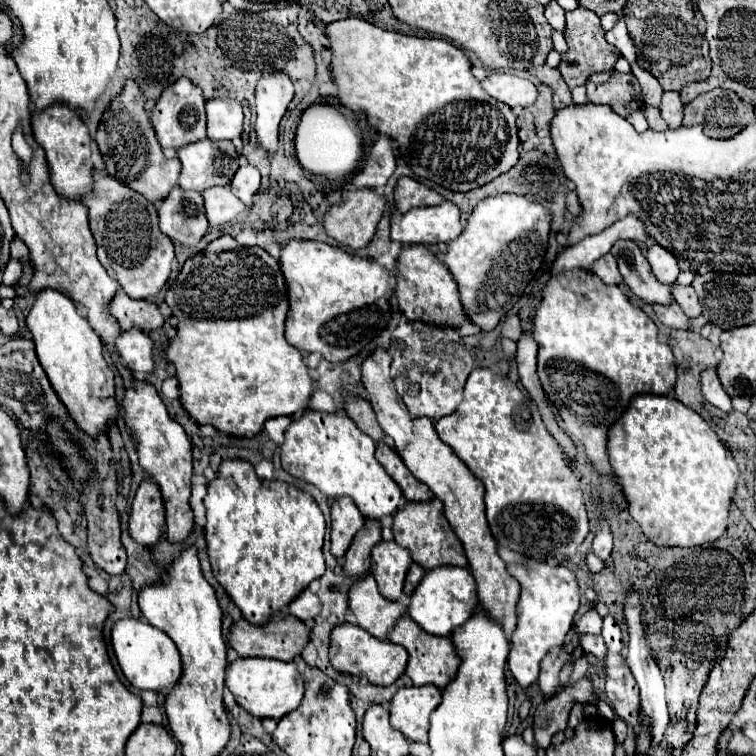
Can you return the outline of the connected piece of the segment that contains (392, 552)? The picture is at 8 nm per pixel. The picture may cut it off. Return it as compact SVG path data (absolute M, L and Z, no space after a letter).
M379 542L371 550L371 574L379 584L379 592L397 600L403 592L403 582L409 566L413 564L407 548L397 546L395 542Z

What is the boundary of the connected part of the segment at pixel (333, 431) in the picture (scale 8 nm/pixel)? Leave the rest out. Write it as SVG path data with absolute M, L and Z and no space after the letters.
M309 410L299 420L293 420L289 424L289 428L285 430L285 442L281 444L281 466L291 476L317 486L327 498L341 498L341 496L353 498L353 502L357 504L361 514L371 520L381 520L385 516L393 516L403 504L401 488L393 482L393 478L375 460L375 442L367 434L363 434L349 416Z

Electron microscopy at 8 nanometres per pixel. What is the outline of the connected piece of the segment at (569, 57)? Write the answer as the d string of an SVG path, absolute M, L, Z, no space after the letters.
M579 6L573 12L567 12L567 26L565 26L565 40L567 40L567 52L561 58L559 64L559 72L563 74L563 80L567 82L569 88L581 86L587 82L587 78L595 72L599 72L601 68L613 68L613 64L617 62L615 56L615 48L611 44L605 42L603 38L605 30L601 28L599 16L593 14L591 10L585 10L583 6Z

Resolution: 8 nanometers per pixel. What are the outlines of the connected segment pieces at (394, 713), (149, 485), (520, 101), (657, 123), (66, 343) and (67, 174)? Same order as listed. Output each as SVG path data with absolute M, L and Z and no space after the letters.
M405 686L391 700L391 726L409 740L427 742L429 716L441 702L441 690L435 686Z
M149 476L141 482L131 514L129 514L129 534L131 538L141 546L153 546L157 544L165 524L165 510L163 500L157 484L149 480Z
M495 72L489 74L483 82L483 88L495 100L513 106L531 106L537 100L537 86L531 80L519 78L509 72Z
M645 106L645 108L643 108L643 112L645 112L645 116L647 116L647 122L649 122L649 126L651 126L653 130L667 130L667 128L669 128L669 126L665 124L665 120L661 118L661 112L659 112L659 108Z
M53 288L35 292L35 302L27 314L27 330L31 332L45 374L53 382L53 388L57 388L57 396L61 396L61 402L69 408L79 428L89 436L107 430L107 422L117 416L113 372L103 358L101 338L89 322L79 316L73 300Z
M55 104L53 108L45 108L41 116L33 114L33 136L43 146L47 154L47 164L51 172L51 184L55 192L65 200L79 200L83 202L95 192L93 180L93 162L91 162L91 136L83 120L77 112Z

